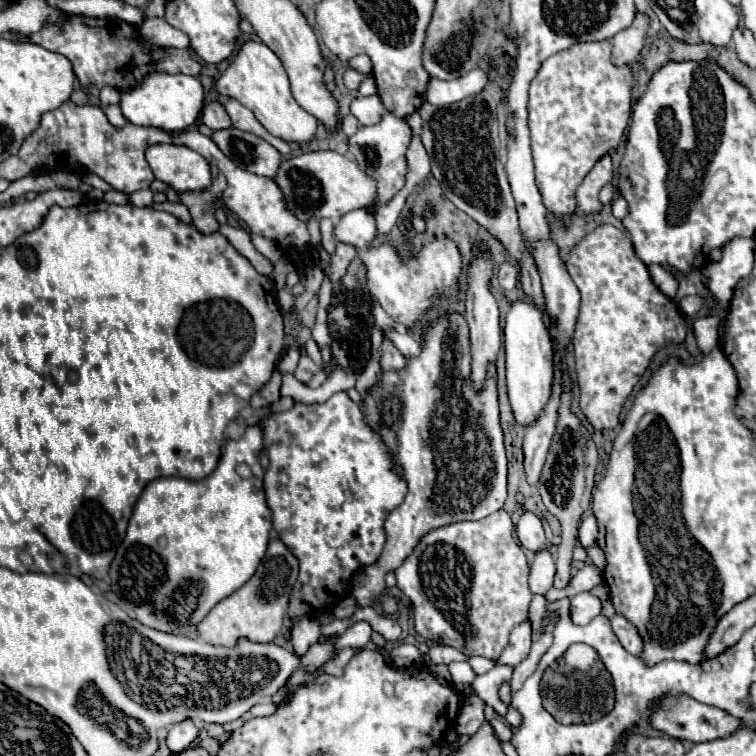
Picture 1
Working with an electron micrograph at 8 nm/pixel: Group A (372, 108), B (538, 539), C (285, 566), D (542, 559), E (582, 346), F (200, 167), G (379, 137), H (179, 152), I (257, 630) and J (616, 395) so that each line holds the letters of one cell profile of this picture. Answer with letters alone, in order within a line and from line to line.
A
B
C I
D
E J
F H
G

